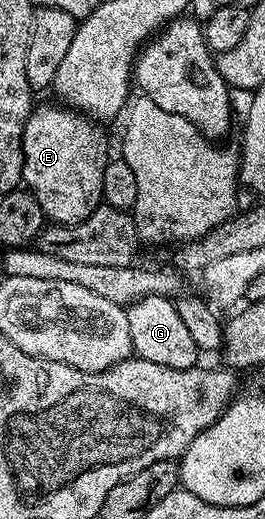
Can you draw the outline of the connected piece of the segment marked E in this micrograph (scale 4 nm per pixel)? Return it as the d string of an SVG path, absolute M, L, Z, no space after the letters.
M63 104L37 105L26 120L22 136L23 185L42 204L49 223L76 226L102 205L102 172L110 160L108 138L101 123L75 112Z

